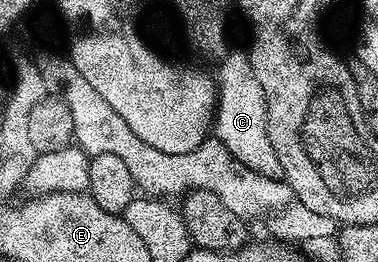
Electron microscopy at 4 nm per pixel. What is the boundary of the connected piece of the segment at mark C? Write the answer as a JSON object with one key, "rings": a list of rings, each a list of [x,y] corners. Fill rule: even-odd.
{"rings":[[[247,50],[231,51],[219,60],[218,106],[214,111],[215,138],[220,139],[230,154],[246,165],[246,169],[254,169],[254,173],[267,179],[283,180],[282,161],[278,161],[278,153],[274,153],[274,145],[270,145],[266,93],[262,93],[262,81],[258,81],[254,75],[254,65],[250,65]]]}

